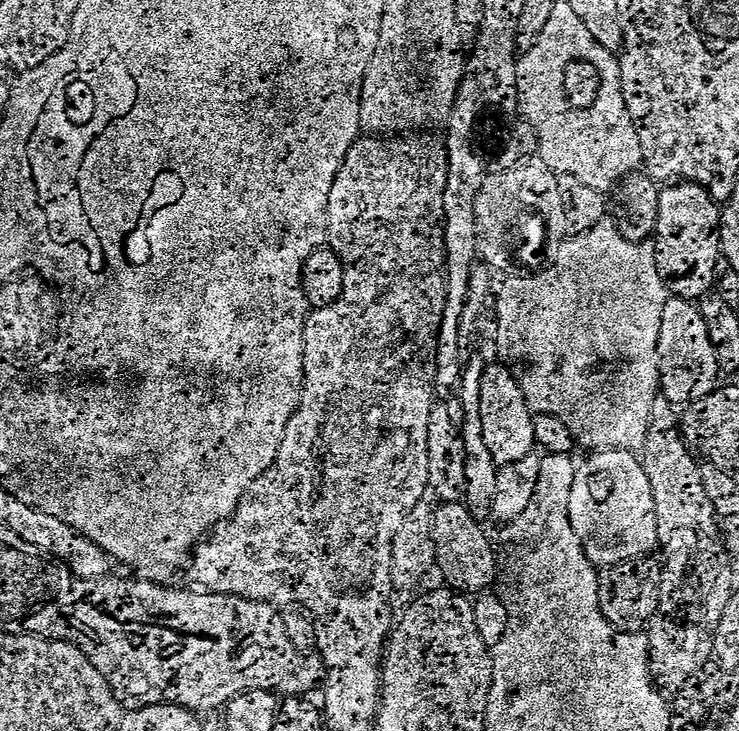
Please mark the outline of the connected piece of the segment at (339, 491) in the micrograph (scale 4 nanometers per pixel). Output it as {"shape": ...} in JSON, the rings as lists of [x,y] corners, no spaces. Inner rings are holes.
{"shape":[[[361,138],[354,142],[354,146],[350,146],[350,150],[346,154],[346,158],[342,162],[342,166],[338,170],[338,178],[334,182],[334,186],[330,190],[330,202],[328,203],[328,243],[327,247],[332,249],[334,254],[338,254],[338,258],[344,267],[344,289],[338,298],[338,302],[334,302],[325,308],[317,308],[309,311],[304,322],[304,389],[300,395],[300,404],[296,408],[296,413],[290,418],[290,422],[286,426],[286,434],[282,438],[282,446],[278,450],[278,458],[273,462],[272,468],[266,470],[258,479],[252,483],[246,490],[246,494],[242,494],[242,498],[238,502],[236,512],[229,520],[223,520],[217,528],[213,528],[206,542],[196,545],[191,557],[190,568],[192,564],[192,572],[196,575],[196,580],[201,589],[217,592],[219,596],[237,596],[238,598],[246,598],[254,602],[262,602],[270,604],[275,609],[296,609],[297,606],[306,604],[308,600],[314,596],[312,592],[322,592],[322,596],[328,596],[328,592],[394,592],[392,586],[392,543],[398,534],[398,530],[402,530],[402,522],[406,522],[406,518],[410,514],[410,510],[414,510],[414,506],[418,506],[418,502],[425,499],[426,493],[429,491],[428,486],[428,439],[430,438],[430,414],[434,407],[434,399],[432,400],[432,392],[434,393],[434,369],[436,367],[436,347],[438,346],[438,334],[442,326],[442,314],[446,306],[446,294],[448,293],[448,277],[444,266],[444,191],[446,190],[446,178],[448,177],[448,150],[443,139],[436,140],[431,144],[428,138]],[[312,582],[312,592],[288,592],[288,586],[298,586],[298,584],[308,584]]]}

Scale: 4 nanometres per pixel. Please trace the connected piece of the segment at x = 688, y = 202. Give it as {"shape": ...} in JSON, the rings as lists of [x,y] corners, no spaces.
{"shape":[[[672,182],[661,191],[654,243],[658,274],[669,293],[679,293],[680,280],[690,279],[692,272],[704,276],[722,264],[722,208],[712,200],[715,200],[713,193],[691,182]]]}

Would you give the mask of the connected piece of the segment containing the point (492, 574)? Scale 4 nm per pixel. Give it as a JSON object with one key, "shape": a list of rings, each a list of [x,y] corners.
{"shape":[[[440,506],[432,517],[432,533],[436,543],[436,567],[449,589],[461,594],[484,592],[498,580],[498,552],[492,549],[484,537],[481,521],[477,520],[467,507]]]}

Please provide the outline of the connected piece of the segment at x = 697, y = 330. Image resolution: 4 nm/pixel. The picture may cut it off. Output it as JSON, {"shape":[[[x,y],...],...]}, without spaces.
{"shape":[[[676,294],[666,302],[666,310],[662,310],[662,330],[658,334],[660,392],[663,399],[665,396],[672,406],[687,406],[706,398],[716,391],[722,380],[706,318],[695,303],[692,305],[682,297],[683,295]]]}

